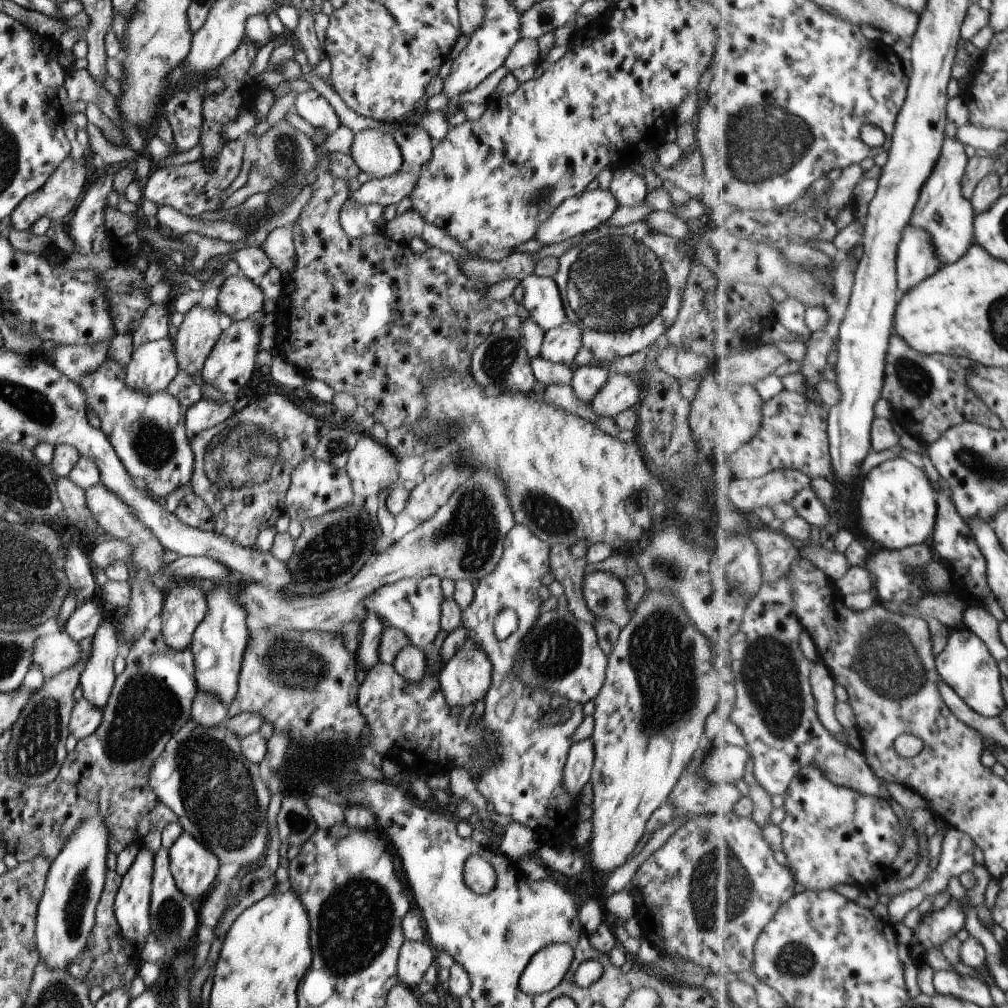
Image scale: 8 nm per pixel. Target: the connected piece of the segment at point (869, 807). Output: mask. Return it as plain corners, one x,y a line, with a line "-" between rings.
806,766
789,786
784,798
787,817
781,827
787,865
797,881
807,889
832,890
840,884
850,884
867,890
874,888
885,877
894,875
892,866
898,858
899,848
906,842
906,832
900,816
886,799
838,786
819,766

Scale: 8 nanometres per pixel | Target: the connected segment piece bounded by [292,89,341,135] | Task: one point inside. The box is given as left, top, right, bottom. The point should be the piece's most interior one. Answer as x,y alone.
311,105

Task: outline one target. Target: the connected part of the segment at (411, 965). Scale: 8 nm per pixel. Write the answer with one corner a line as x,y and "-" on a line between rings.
406,939
400,947
397,962
399,982
415,988
422,981
424,972
435,963
433,949
428,941

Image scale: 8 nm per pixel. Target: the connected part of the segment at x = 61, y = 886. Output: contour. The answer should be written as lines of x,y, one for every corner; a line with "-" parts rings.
100,816
82,819
54,858
36,914
36,950
48,970
66,970
86,948
95,925
95,910
106,882
110,832

